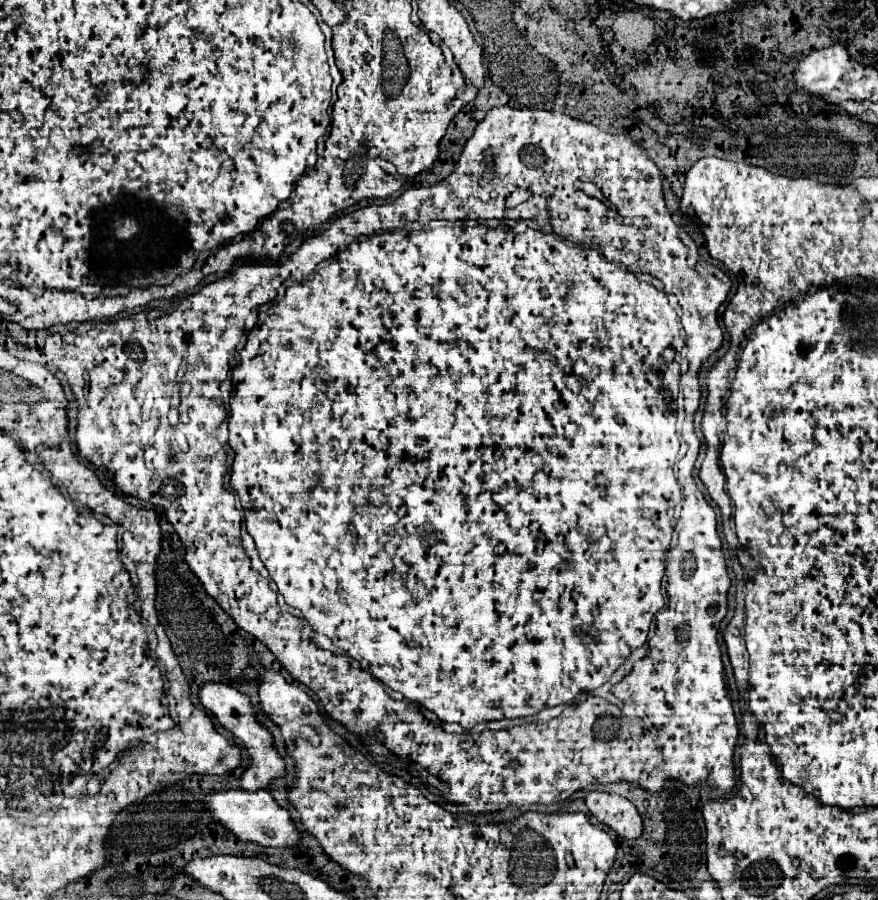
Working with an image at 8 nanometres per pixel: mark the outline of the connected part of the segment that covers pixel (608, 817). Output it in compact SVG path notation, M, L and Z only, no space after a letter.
M589 792L585 796L585 804L589 812L597 816L599 822L607 824L623 838L633 840L643 830L643 822L637 808L633 808L633 804L629 804L629 800L619 794Z

